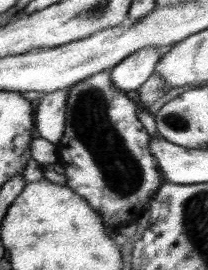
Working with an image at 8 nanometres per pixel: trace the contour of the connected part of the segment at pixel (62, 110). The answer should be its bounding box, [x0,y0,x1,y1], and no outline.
[35,88,68,145]

